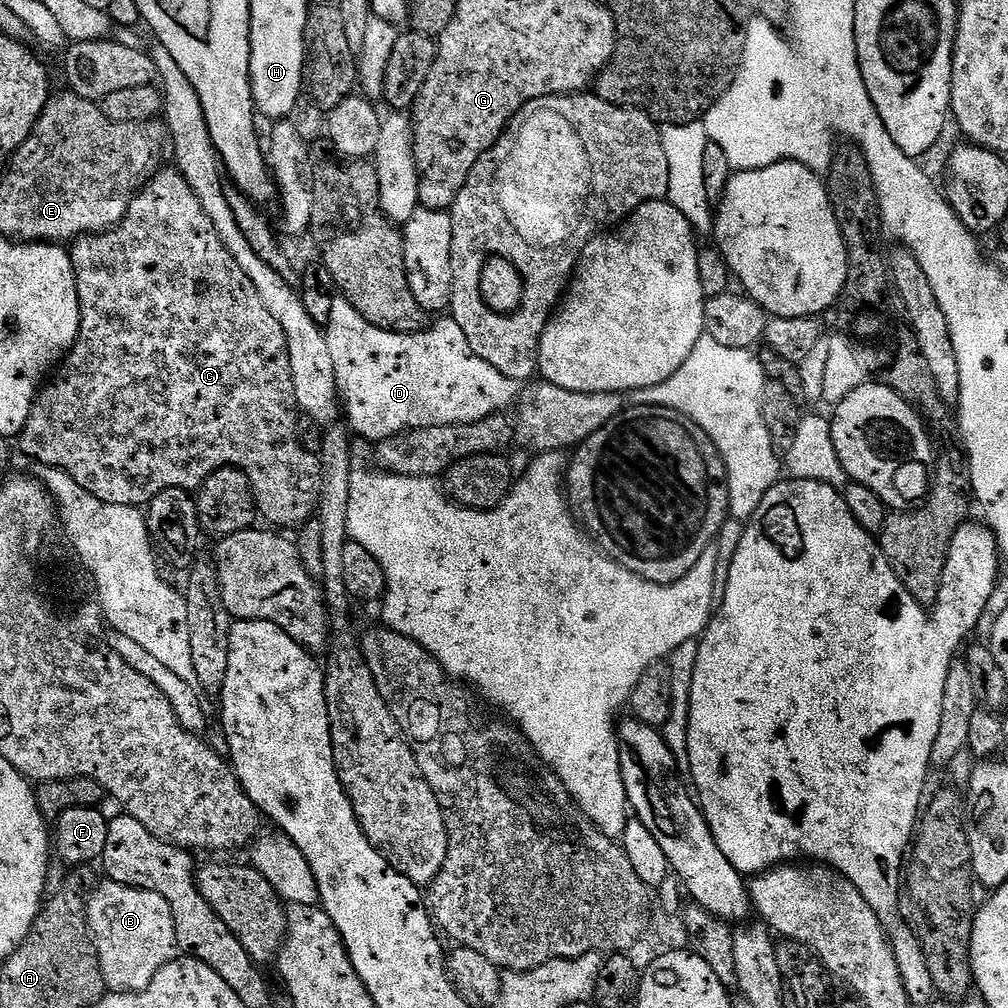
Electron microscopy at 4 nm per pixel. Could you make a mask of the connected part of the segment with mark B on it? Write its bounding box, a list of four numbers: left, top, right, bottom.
[91,883,177,992]

